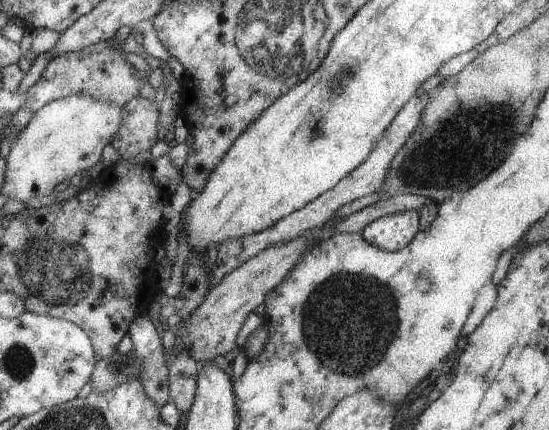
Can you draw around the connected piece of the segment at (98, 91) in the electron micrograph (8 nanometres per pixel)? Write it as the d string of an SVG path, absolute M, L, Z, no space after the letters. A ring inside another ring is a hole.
M101 41L80 51L53 56L42 77L28 90L21 109L37 112L50 102L77 93L85 93L95 100L102 100L116 107L125 107L133 98L139 96L141 84L147 82L145 75L146 72L137 72L127 62L127 54L121 48L111 48L107 41Z

